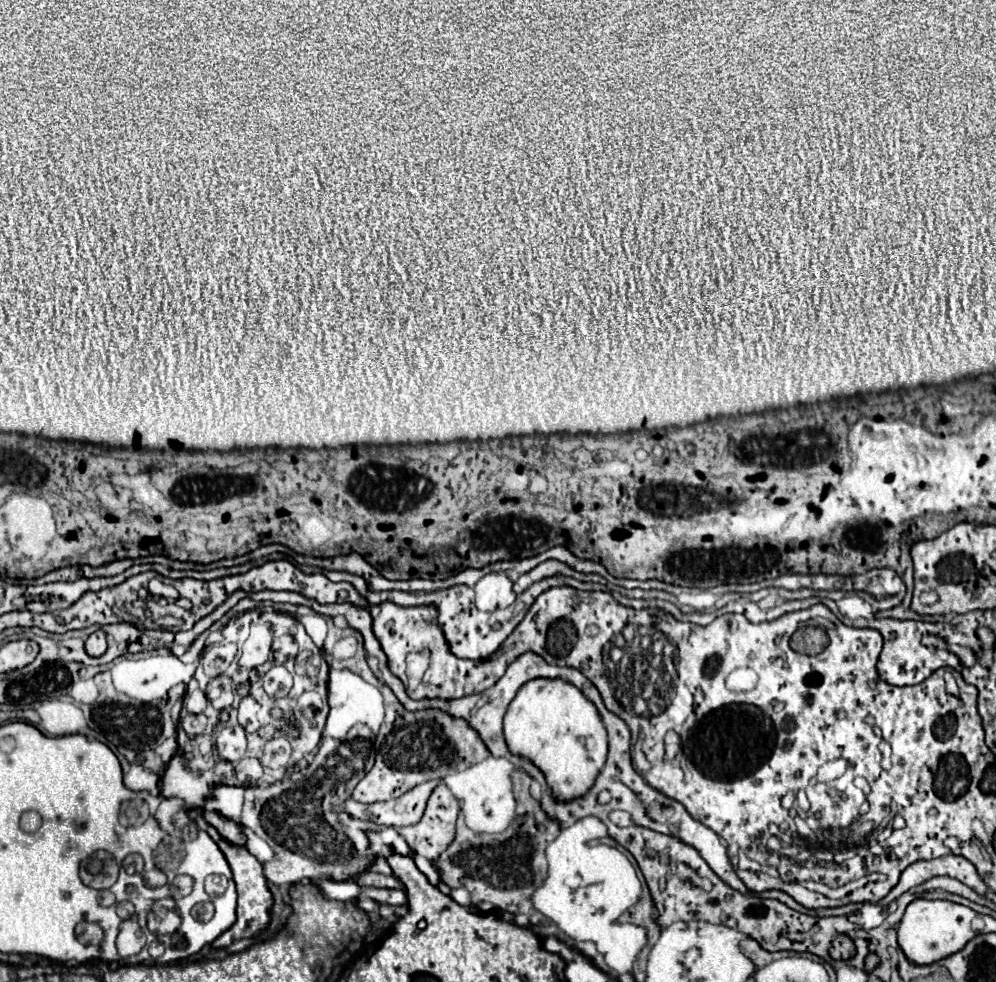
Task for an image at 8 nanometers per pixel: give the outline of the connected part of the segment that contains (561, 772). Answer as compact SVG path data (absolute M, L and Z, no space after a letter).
M530 679L520 687L504 715L506 745L514 755L530 759L546 775L556 799L582 797L606 763L606 727L596 705L566 679Z

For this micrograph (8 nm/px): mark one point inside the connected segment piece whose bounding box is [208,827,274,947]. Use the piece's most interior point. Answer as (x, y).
(254, 898)

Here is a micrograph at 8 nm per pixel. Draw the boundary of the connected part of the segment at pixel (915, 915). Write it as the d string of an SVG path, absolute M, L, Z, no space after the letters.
M914 899L898 925L898 945L906 957L916 965L930 965L938 959L944 959L960 951L976 933L970 927L970 921L978 913L970 907L944 901L944 899Z

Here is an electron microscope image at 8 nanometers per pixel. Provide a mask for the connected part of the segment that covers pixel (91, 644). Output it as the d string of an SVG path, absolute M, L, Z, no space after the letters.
M100 629L88 637L86 653L92 657L100 657L100 655L104 655L104 651L106 651L106 633Z

